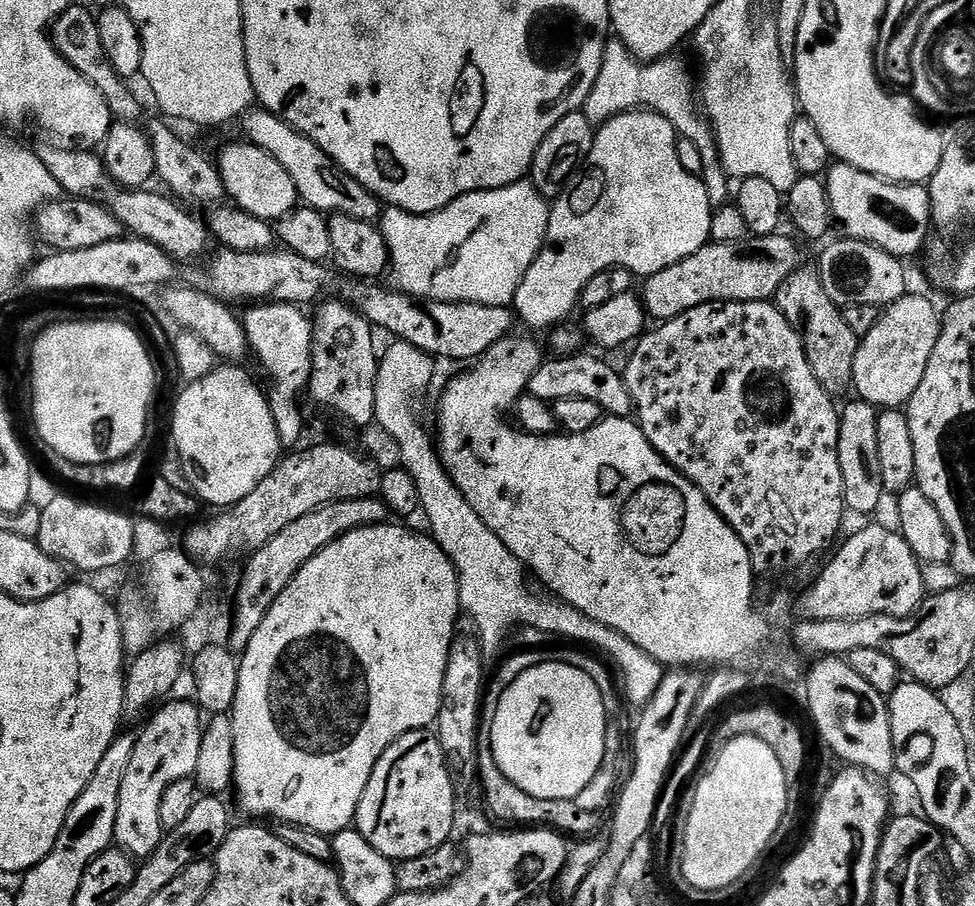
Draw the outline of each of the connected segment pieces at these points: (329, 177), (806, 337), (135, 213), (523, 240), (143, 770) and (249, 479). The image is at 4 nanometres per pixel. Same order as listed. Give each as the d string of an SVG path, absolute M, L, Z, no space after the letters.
M259 106L244 113L242 125L247 143L258 146L290 174L290 179L296 187L297 197L307 207L316 208L325 214L349 216L355 220L375 221L381 215L382 204L366 186L362 186L346 170L342 170L328 157L318 145L308 136L302 135L296 128L292 128L280 116L266 111Z
M815 267L797 268L782 286L778 286L774 297L776 309L790 322L790 326L800 335L806 358L810 362L810 370L814 370L814 378L826 389L828 395L840 398L844 391L852 388L854 374L854 358L860 340L846 326L844 313L837 304L822 290L822 278Z
M57 143L35 145L36 157L50 170L61 193L77 200L92 200L103 204L118 218L118 222L133 237L150 242L177 262L200 256L210 245L210 233L203 219L195 220L187 207L181 206L167 195L159 196L144 188L122 188L108 175L103 159L95 151L81 150L76 146L59 146Z
M530 182L511 184L505 188L495 188L485 192L471 192L454 202L450 202L440 212L431 212L425 216L419 216L413 212L404 212L400 208L391 206L383 209L378 220L378 227L384 237L386 246L390 253L390 277L391 283L406 296L415 296L418 300L437 300L438 302L450 302L451 304L481 304L482 306L502 306L509 307L516 296L516 291L524 284L526 270L538 258L540 247L544 245L544 239L548 237L548 214L550 211L549 201Z
M176 699L161 703L155 709L157 712L149 718L148 725L139 729L126 778L122 778L115 843L133 858L148 857L160 844L162 829L158 806L162 806L166 786L174 786L174 782L182 782L196 774L198 746L202 746L204 733L202 712L191 699Z
M216 366L210 374L206 374L201 380L191 381L187 385L188 389L181 394L176 400L176 409L172 412L172 434L170 440L176 444L177 452L180 455L181 466L184 468L186 478L192 487L192 492L206 505L217 504L217 509L224 510L233 504L237 504L242 498L246 498L246 494L250 494L260 483L268 476L271 476L277 464L282 459L282 445L278 438L278 426L274 426L274 414L270 414L270 406L268 405L268 397L265 389L260 388L244 373L245 369L240 366Z

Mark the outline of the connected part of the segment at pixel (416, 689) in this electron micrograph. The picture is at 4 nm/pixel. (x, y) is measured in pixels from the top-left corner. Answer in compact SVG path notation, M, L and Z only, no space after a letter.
M396 522L371 524L365 528L356 528L353 532L347 532L345 536L338 537L333 544L323 548L314 558L310 558L310 562L306 562L306 566L302 566L296 571L296 576L288 583L286 590L282 590L282 594L278 594L278 598L274 602L274 606L270 606L266 618L262 618L262 626L258 626L254 638L250 638L250 646L246 646L246 650L239 657L240 673L238 674L238 694L234 698L232 711L230 713L232 725L234 726L234 758L236 759L234 762L233 781L236 800L240 803L241 810L248 816L269 816L272 822L296 824L299 828L308 828L312 832L323 832L325 834L335 834L341 832L344 828L351 828L356 819L358 802L366 790L366 782L370 782L370 774L374 774L374 766L378 762L378 758L382 758L384 751L386 751L395 740L405 736L406 733L428 730L436 723L436 716L440 713L440 701L444 699L446 662L452 649L452 641L457 639L458 636L458 632L456 632L456 619L461 619L462 616L460 587L458 586L458 578L456 577L456 571L450 562L450 558L446 558L446 554L436 545L431 535L425 534L423 531L421 531L422 533L411 532L408 528L399 528L398 525L392 523Z

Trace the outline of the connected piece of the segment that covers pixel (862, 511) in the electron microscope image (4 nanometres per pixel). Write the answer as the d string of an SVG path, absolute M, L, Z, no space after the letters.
M853 399L853 404L848 404L839 409L840 429L838 430L838 466L842 468L842 486L844 487L844 507L849 513L857 512L860 516L868 516L880 504L880 499L886 496L882 486L882 474L878 470L878 424L877 409L865 400Z

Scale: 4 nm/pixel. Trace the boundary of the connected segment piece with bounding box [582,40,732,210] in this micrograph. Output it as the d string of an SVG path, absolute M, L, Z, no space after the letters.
M610 40L604 47L602 68L582 111L593 126L602 125L624 112L647 110L662 114L675 127L679 137L690 140L700 151L703 164L701 180L715 210L729 201L732 186L729 186L730 178L721 166L719 144L713 134L712 124L695 102L696 84L693 73L691 76L687 62L679 56L669 54L660 60L641 62L619 40Z

